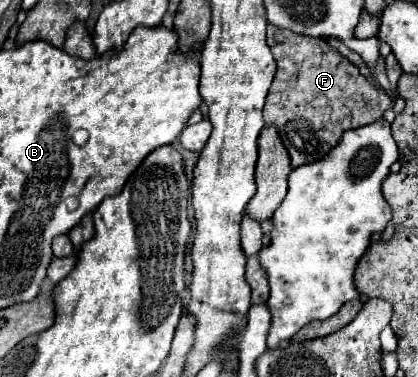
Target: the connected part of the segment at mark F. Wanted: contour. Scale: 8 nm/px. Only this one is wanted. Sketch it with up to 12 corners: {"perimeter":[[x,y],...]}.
{"perimeter":[[268,26],[292,168],[394,106],[326,40]]}

